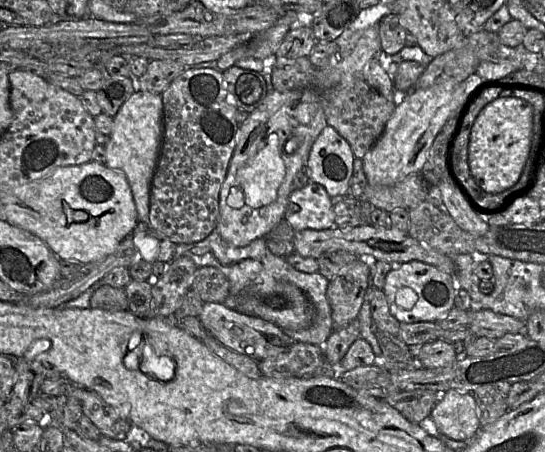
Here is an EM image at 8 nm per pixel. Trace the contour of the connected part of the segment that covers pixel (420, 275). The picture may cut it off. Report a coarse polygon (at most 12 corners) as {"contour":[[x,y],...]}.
{"contour":[[428,263],[392,265],[382,289],[400,323],[454,307],[454,277]]}

